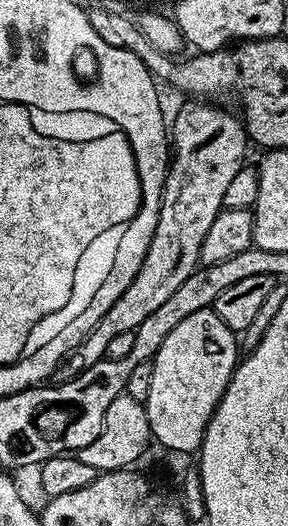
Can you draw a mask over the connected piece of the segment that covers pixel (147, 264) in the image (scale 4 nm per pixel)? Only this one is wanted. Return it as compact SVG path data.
M188 102L176 112L176 121L170 124L171 156L168 166L168 177L164 179L164 193L160 199L158 226L154 230L154 238L146 250L146 258L140 265L138 274L130 286L102 314L98 326L76 348L76 351L56 369L57 381L73 380L78 374L90 370L94 362L105 359L106 346L110 346L110 338L117 334L135 332L163 306L190 278L200 264L200 251L206 234L214 218L224 208L226 185L234 179L240 168L245 167L244 155L250 149L248 133L244 131L244 121L235 111L227 112L219 108L216 102Z

